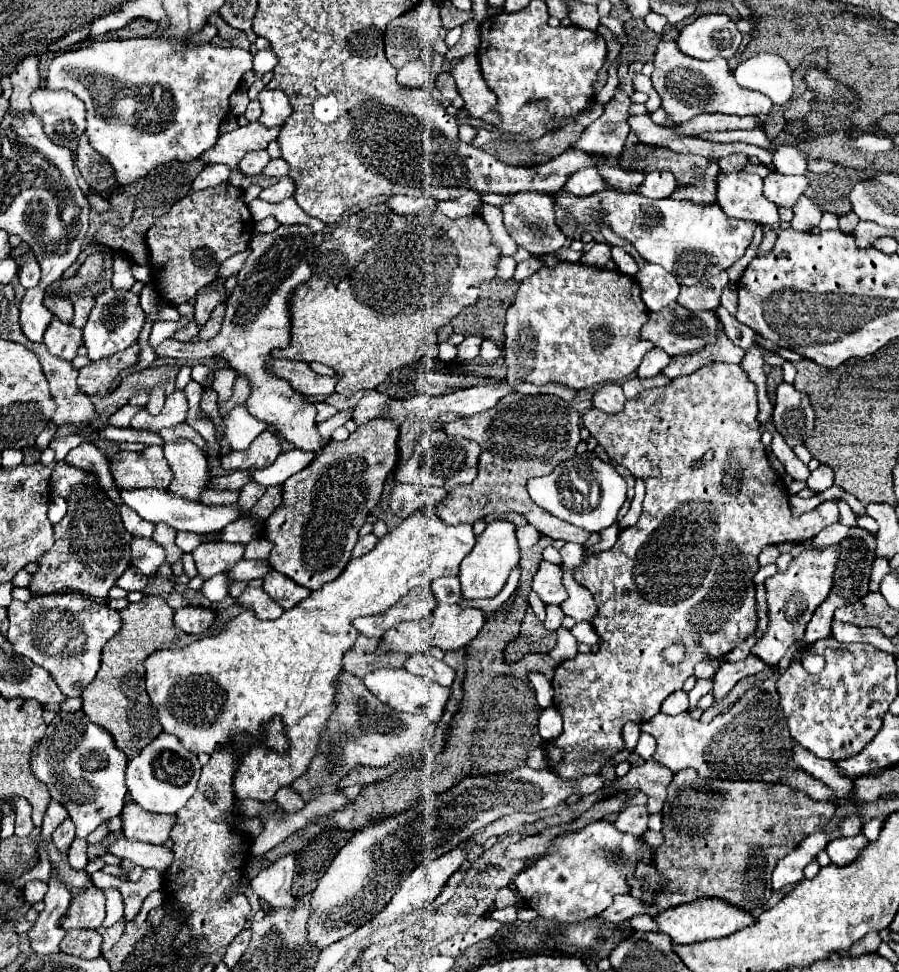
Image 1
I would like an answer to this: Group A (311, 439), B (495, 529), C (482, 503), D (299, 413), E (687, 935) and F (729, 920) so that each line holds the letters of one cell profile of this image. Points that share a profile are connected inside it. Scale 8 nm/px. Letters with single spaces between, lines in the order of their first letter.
A D
B
C
E F

